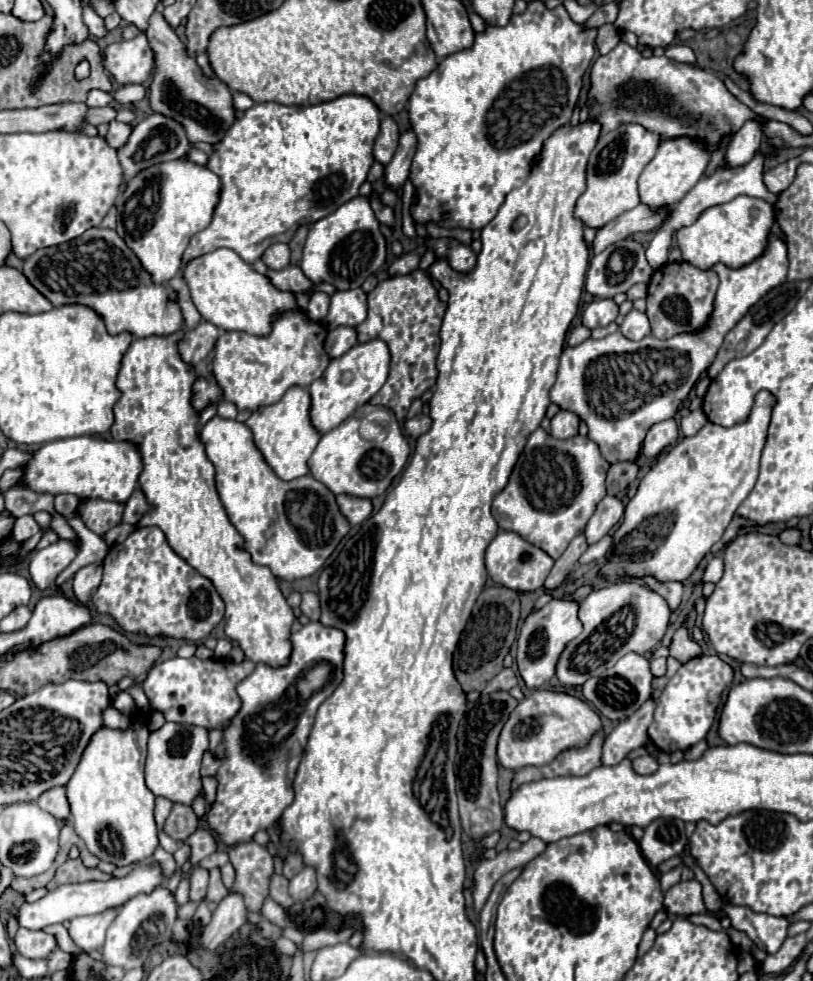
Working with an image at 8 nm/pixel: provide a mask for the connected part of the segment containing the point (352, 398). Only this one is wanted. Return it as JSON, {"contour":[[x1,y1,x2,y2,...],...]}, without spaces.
{"contour":[[368,341,354,345,348,353,332,359,324,375,310,385,310,421,318,433,328,433,348,419,360,405,368,403,386,383,390,371,390,353,384,341]]}

